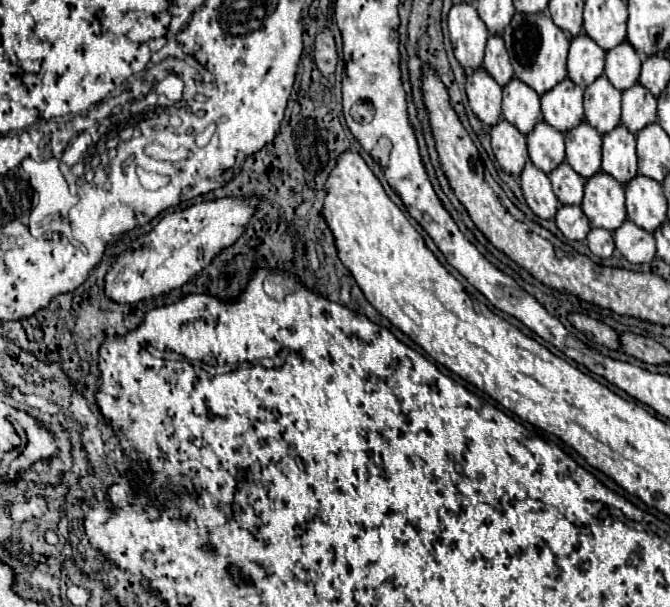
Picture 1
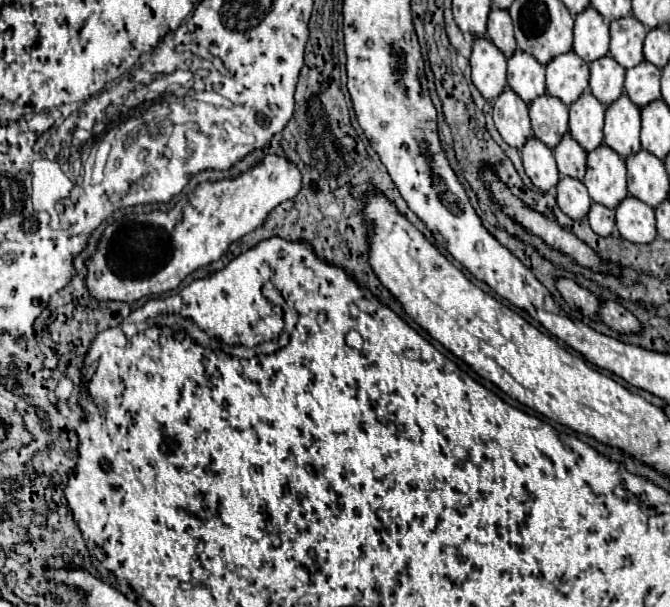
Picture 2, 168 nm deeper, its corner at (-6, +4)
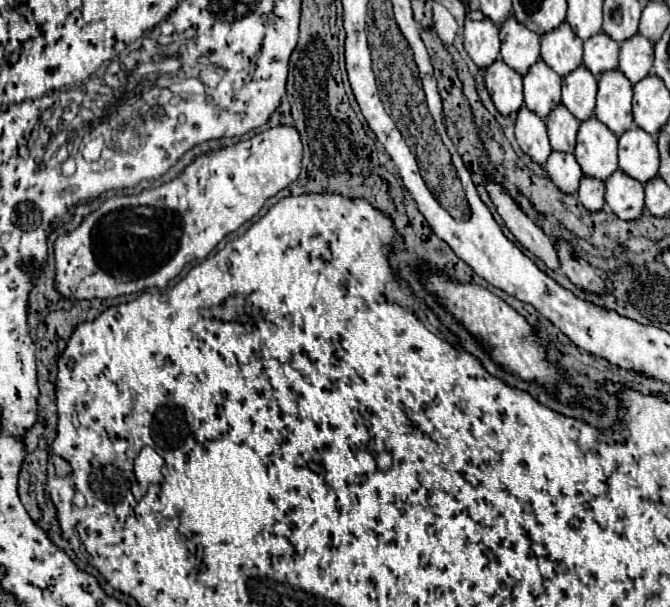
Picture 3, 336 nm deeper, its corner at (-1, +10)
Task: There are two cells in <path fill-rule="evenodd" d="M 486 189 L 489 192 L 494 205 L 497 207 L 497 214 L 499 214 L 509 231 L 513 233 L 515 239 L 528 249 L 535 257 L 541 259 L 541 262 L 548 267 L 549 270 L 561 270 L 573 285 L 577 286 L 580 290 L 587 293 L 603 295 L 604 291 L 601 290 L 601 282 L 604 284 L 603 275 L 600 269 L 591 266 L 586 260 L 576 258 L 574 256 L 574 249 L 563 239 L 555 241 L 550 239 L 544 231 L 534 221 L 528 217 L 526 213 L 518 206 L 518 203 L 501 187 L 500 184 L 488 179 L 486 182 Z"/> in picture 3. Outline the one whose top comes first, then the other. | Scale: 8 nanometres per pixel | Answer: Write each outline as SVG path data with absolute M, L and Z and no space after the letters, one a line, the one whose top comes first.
M488 179L486 189L494 205L509 231L515 239L528 249L549 270L560 270L555 240L550 239L544 231L518 206L518 203L501 187L500 184Z
M563 239L555 241L558 262L561 264L561 272L568 277L573 285L587 293L603 295L601 282L604 284L600 269L591 266L586 260L576 258L574 249Z

